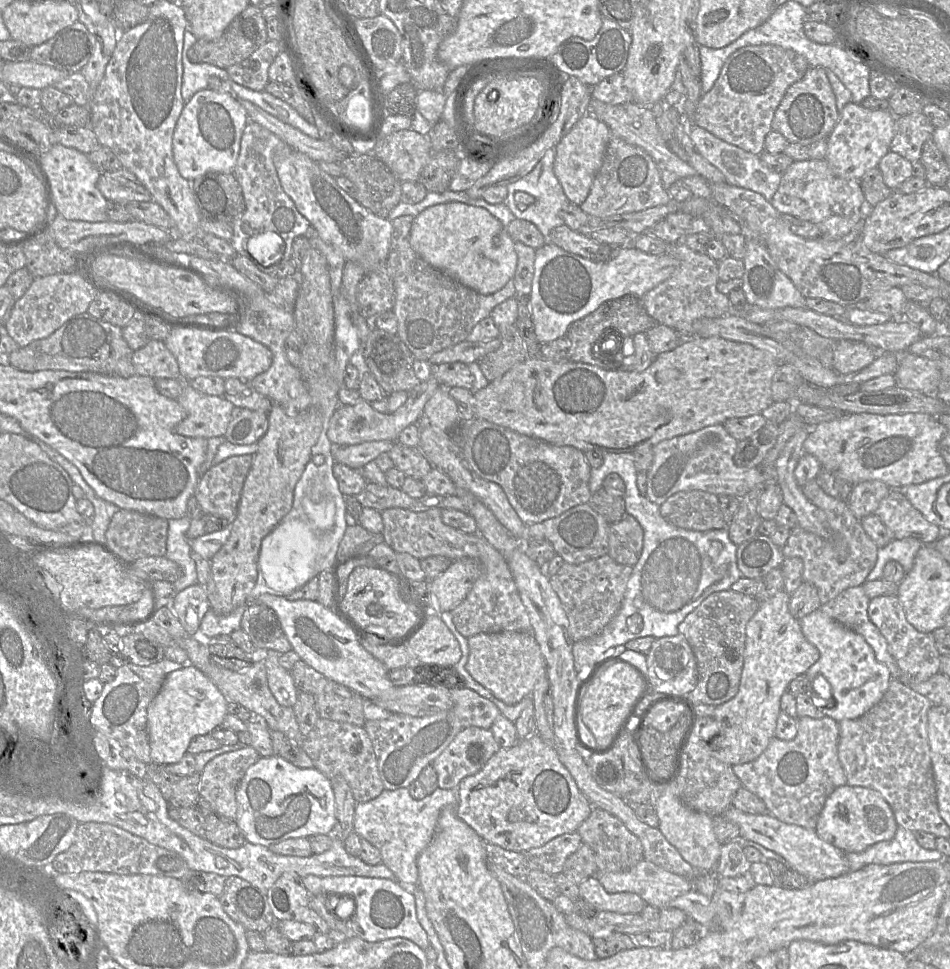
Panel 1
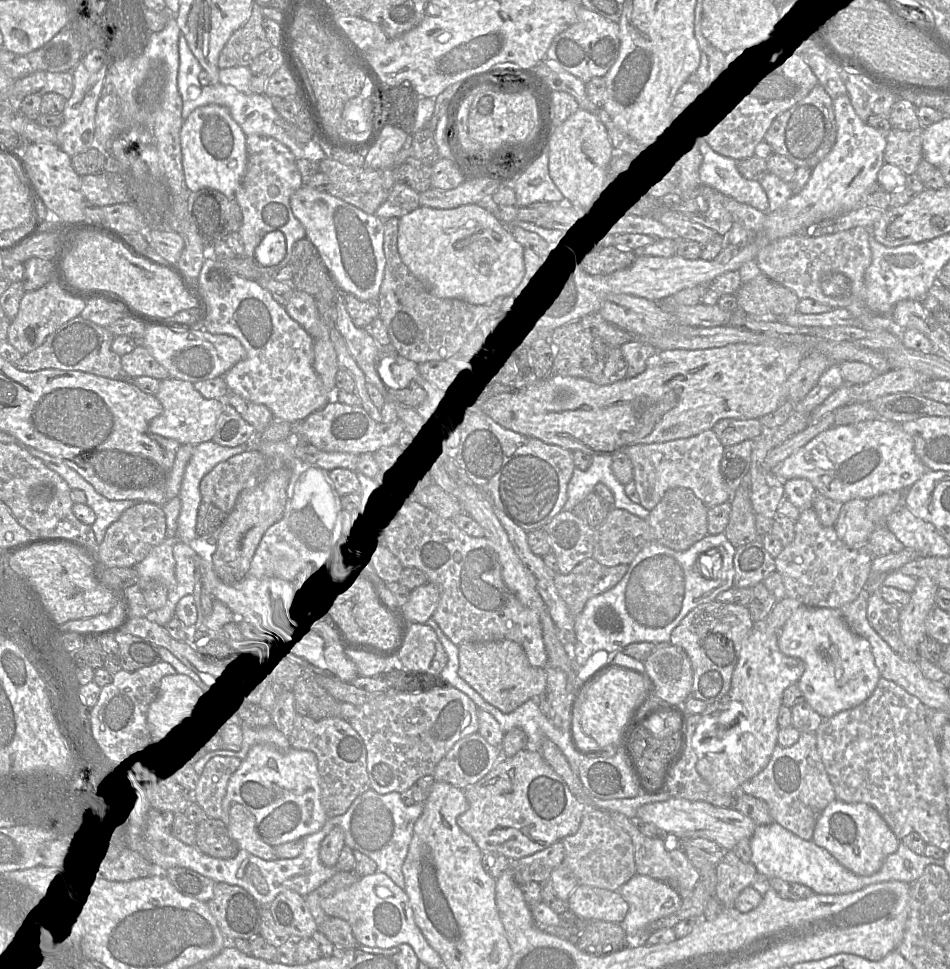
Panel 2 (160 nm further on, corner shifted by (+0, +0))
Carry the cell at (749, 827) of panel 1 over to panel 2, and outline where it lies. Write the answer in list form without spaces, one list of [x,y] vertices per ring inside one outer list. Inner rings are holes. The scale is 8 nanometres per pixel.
[[[673,798],[653,802],[638,808],[636,816],[655,825],[663,834],[678,840],[706,838],[716,842],[724,850],[733,850],[744,838],[751,839],[757,827],[755,822],[734,807],[717,807],[707,802]]]

